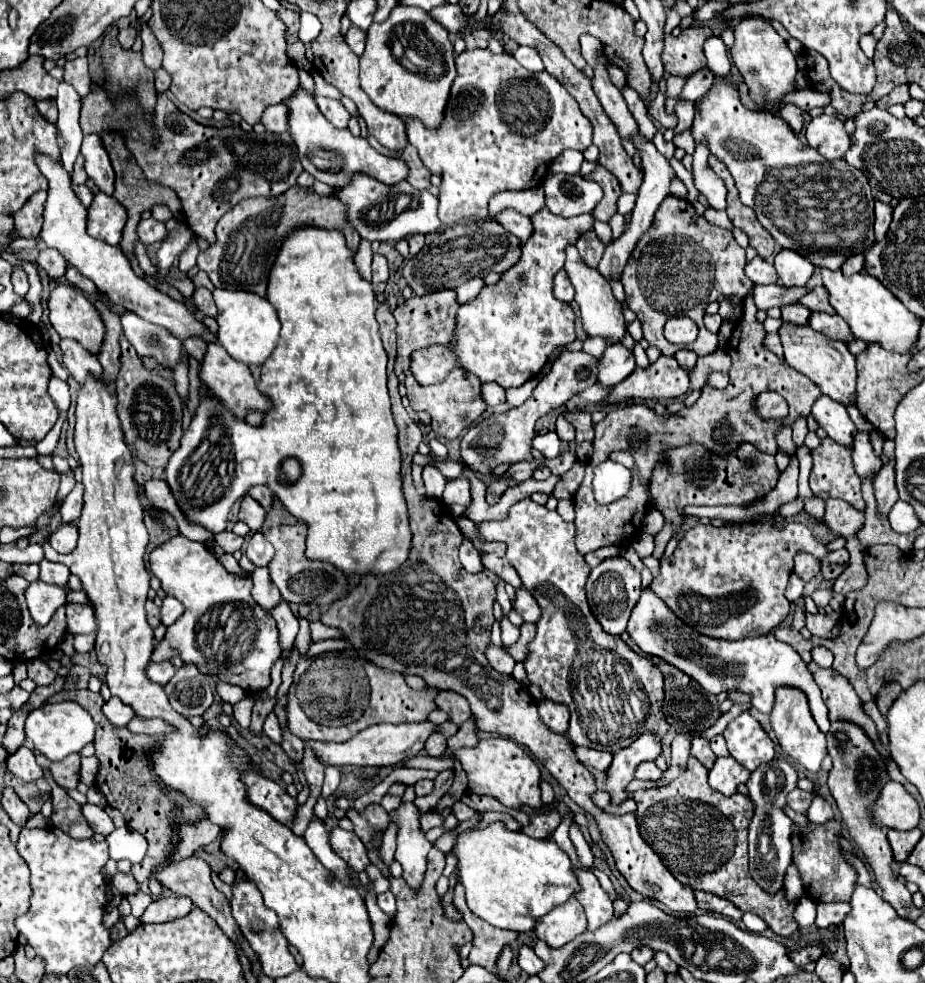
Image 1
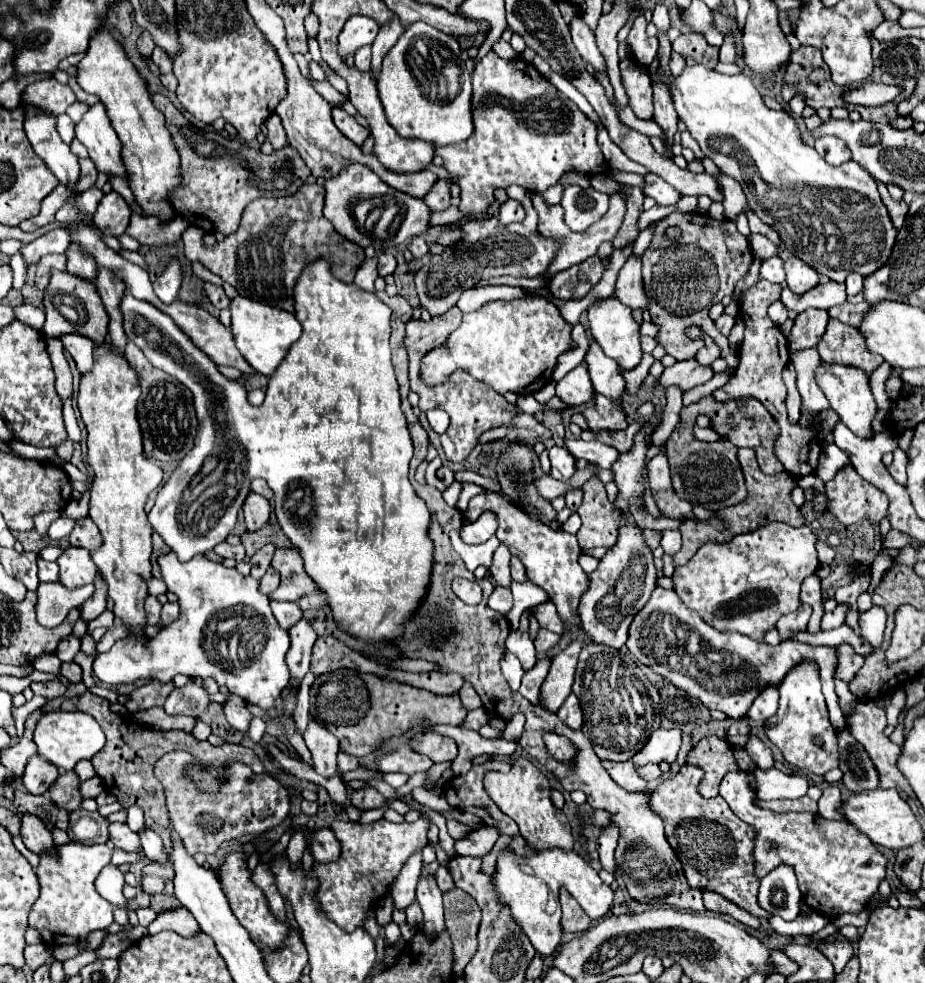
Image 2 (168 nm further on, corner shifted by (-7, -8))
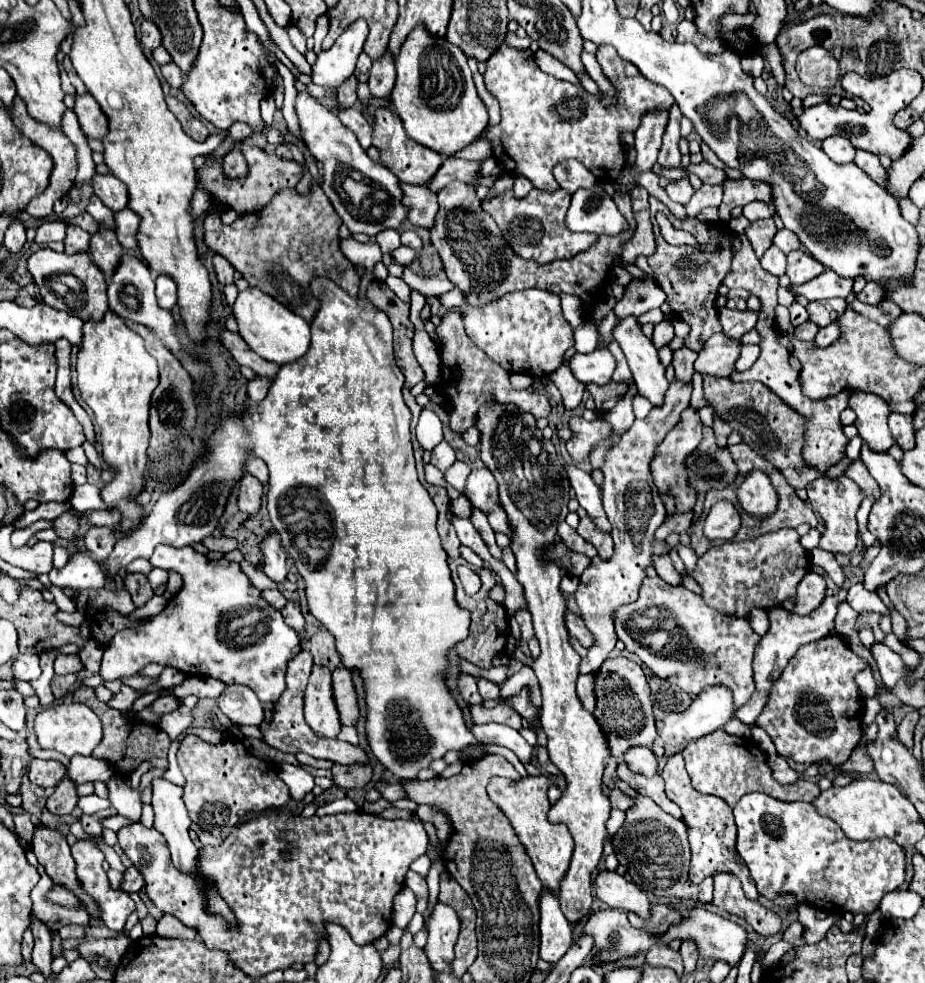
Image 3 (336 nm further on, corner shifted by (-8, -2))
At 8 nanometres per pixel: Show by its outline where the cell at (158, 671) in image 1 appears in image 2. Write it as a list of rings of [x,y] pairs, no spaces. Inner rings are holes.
[[[152,680],[148,682],[146,686],[140,686],[136,688],[128,700],[126,700],[126,708],[128,712],[140,712],[140,710],[148,710],[148,708],[154,708],[154,706],[164,706],[168,694],[174,690],[174,684],[168,682],[168,684],[162,684],[158,680]]]

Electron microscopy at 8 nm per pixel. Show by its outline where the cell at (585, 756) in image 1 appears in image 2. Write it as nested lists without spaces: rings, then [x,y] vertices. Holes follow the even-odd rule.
[[[632,760],[628,762],[604,762],[604,768],[612,776],[612,780],[628,792],[648,792],[648,782],[636,774]]]

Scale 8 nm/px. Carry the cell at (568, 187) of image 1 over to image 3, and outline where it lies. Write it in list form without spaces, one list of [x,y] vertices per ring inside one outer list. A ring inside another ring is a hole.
[[[597,182],[593,188],[579,188],[571,196],[565,222],[573,232],[593,232],[597,236],[619,234],[627,228],[625,218],[617,210],[613,198],[605,192],[603,182]]]

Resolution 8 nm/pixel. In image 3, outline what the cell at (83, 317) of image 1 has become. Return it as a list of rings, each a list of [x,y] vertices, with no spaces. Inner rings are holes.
[[[43,248],[29,258],[29,272],[35,278],[35,284],[39,286],[43,302],[57,310],[69,310],[71,314],[77,314],[77,318],[87,320],[101,320],[105,312],[109,310],[107,304],[107,284],[101,270],[93,264],[89,254],[57,254],[49,248]]]

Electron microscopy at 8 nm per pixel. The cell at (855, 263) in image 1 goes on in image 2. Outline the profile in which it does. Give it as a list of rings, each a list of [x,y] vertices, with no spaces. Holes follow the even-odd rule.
[[[850,274],[848,278],[846,278],[846,292],[848,292],[848,296],[856,296],[856,294],[860,294],[862,292],[862,276],[860,274]]]

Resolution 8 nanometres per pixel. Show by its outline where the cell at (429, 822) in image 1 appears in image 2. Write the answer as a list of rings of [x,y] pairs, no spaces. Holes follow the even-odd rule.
[[[416,852],[416,856],[412,856],[412,860],[402,868],[400,878],[396,878],[390,888],[396,910],[406,910],[416,900],[416,884],[420,878],[420,870],[422,870],[422,854]]]

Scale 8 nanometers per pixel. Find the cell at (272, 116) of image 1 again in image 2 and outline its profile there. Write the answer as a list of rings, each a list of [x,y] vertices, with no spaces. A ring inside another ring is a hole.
[[[272,114],[272,116],[266,120],[266,128],[268,128],[268,140],[270,140],[270,144],[272,144],[274,150],[280,150],[280,148],[284,148],[284,146],[288,144],[286,132],[284,132],[282,122],[280,122],[280,118],[278,118],[276,114]]]

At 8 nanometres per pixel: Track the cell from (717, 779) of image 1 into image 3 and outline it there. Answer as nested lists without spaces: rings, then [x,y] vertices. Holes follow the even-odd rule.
[[[751,792],[745,794],[733,808],[737,824],[737,852],[747,864],[757,890],[765,898],[773,898],[777,892],[795,894],[797,902],[807,902],[819,910],[869,914],[879,908],[883,894],[899,888],[905,882],[905,854],[903,848],[889,838],[857,842],[845,838],[843,830],[831,820],[817,814],[809,802],[781,802],[767,794]]]

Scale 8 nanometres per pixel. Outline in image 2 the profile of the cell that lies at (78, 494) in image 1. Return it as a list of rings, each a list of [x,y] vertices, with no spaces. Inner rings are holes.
[[[88,518],[88,520],[80,520],[80,524],[74,526],[72,534],[70,534],[70,544],[78,546],[78,548],[86,548],[88,552],[94,552],[102,546],[102,538],[98,532],[98,526]]]

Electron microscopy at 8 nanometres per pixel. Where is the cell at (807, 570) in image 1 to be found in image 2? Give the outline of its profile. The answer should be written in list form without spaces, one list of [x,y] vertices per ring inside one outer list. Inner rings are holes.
[[[816,574],[808,576],[808,580],[804,580],[802,584],[802,592],[800,592],[800,602],[812,606],[812,628],[820,628],[820,620],[824,616],[824,606],[822,606],[822,590],[820,590],[820,578]]]

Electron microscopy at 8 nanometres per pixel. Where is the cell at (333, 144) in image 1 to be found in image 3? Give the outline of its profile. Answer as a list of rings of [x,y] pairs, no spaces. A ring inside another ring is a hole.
[[[447,158],[443,160],[441,168],[437,170],[437,174],[433,176],[433,182],[429,182],[429,190],[439,192],[445,184],[453,182],[453,180],[461,180],[465,184],[477,182],[479,170],[479,162],[469,162],[469,160],[459,160],[459,158]]]

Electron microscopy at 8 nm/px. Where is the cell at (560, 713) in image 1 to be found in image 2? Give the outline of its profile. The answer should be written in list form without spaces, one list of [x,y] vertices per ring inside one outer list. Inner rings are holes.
[[[570,694],[568,700],[560,706],[560,710],[556,712],[558,718],[568,724],[572,730],[580,730],[582,728],[582,722],[584,722],[584,716],[582,716],[582,710],[580,710],[580,704],[578,704],[578,698],[576,694]]]

